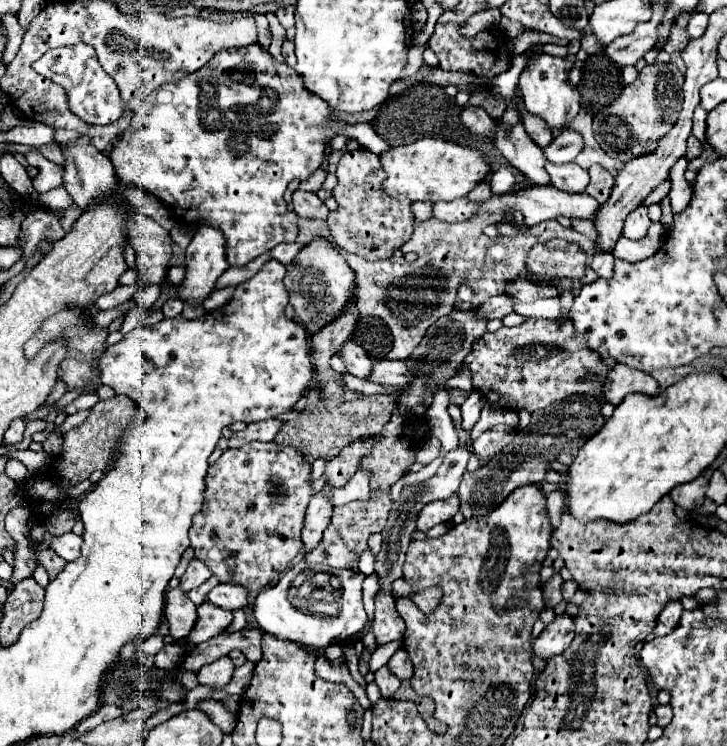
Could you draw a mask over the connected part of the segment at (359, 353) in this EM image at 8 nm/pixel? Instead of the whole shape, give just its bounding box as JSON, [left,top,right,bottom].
[336,341,372,377]

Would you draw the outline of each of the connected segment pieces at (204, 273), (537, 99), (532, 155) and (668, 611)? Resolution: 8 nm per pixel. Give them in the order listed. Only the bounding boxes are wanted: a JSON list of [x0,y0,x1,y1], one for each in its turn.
[[180,225,226,305],[520,55,580,133],[494,121,550,185],[654,601,684,637]]

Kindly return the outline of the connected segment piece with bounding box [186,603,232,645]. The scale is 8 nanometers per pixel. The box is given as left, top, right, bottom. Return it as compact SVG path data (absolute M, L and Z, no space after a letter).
M202 603L198 607L198 619L196 619L196 625L194 629L188 633L188 641L198 645L198 643L204 643L208 641L210 637L222 633L228 625L232 623L232 613L230 611L224 611L224 609L218 609L216 605L212 603Z

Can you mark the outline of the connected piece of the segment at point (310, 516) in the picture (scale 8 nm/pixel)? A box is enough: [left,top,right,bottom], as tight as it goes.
[302,483,332,551]

